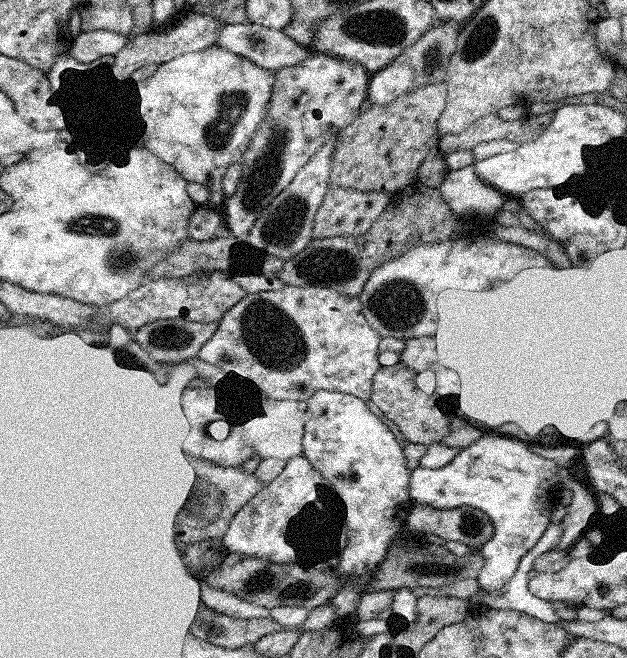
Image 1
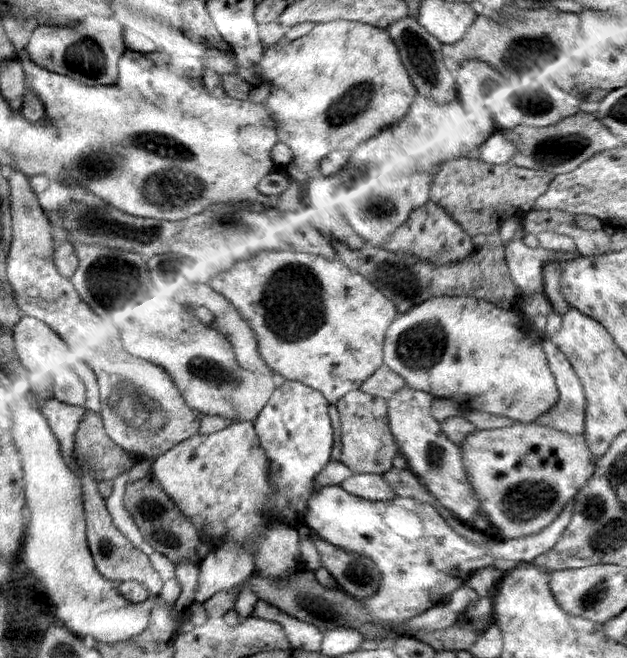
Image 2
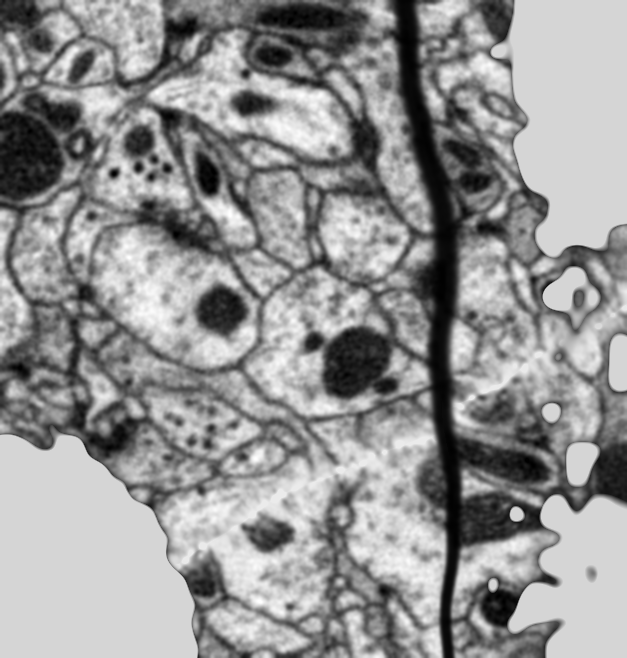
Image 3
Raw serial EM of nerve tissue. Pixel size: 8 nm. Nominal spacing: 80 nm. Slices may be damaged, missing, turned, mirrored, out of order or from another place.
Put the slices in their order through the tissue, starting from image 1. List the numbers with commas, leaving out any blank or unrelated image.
1, 2, 3

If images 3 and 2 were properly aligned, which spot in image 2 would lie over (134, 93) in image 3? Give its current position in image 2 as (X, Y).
(536, 556)

